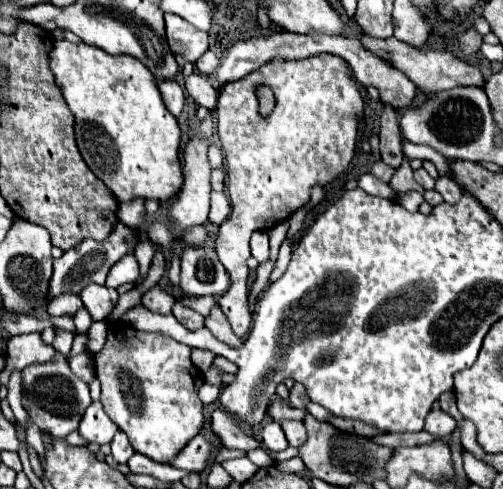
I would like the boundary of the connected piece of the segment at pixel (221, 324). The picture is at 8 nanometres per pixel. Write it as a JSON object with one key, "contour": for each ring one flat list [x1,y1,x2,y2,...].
{"contour":[[215,306,215,308,211,310,211,316,205,318,205,326,213,332,213,336,215,336,217,340,225,342,227,346,231,346,231,348,243,346,243,340,241,340,239,336,235,336,235,332,231,330,231,324,227,322,227,318,225,318,225,314,219,310,219,306]]}

